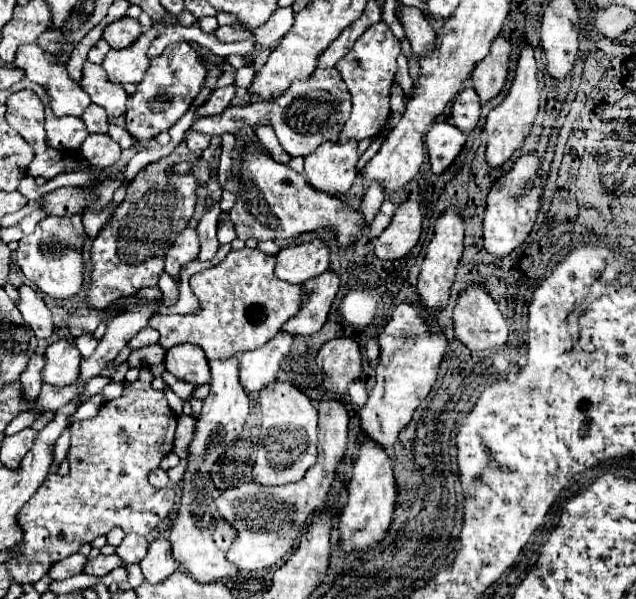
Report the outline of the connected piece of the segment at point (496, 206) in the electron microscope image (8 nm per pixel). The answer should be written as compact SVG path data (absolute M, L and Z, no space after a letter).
M535 153L523 155L515 161L513 169L503 175L497 183L497 191L489 191L487 197L487 209L485 209L485 221L483 221L483 247L487 253L495 257L505 257L513 249L521 247L531 233L531 227L537 219L537 211L541 205L541 193L539 187L539 157Z

